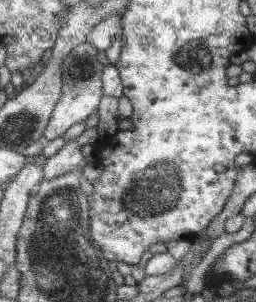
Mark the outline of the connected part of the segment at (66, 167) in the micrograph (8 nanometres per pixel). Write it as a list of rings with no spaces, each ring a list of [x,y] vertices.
[[[87,128],[80,136],[65,143],[55,155],[45,158],[42,165],[44,180],[57,178],[57,176],[63,176],[75,168],[84,167],[87,161],[81,155],[81,148],[85,144],[93,146],[98,138],[96,128]]]

